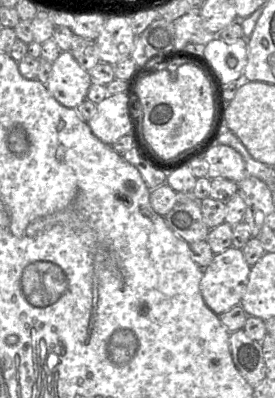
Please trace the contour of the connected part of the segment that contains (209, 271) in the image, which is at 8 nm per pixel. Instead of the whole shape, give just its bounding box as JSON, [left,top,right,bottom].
[200,246,250,316]

